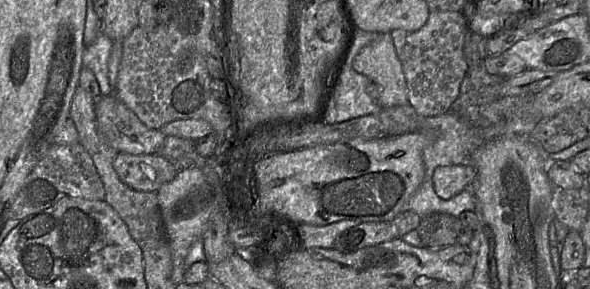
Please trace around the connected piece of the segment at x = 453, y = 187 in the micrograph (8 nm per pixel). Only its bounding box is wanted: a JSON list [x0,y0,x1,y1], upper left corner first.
[432,164,475,199]

